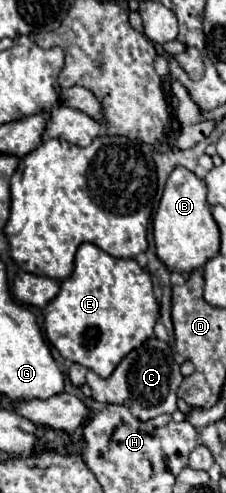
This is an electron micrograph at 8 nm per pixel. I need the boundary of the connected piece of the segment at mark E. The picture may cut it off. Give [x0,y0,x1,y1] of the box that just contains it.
[44,244,158,378]

